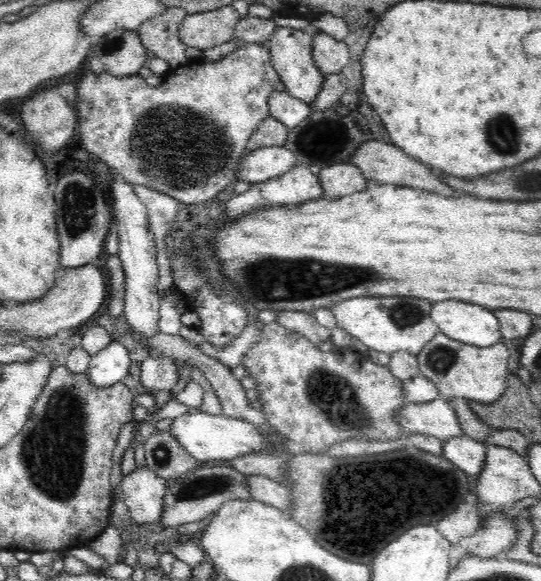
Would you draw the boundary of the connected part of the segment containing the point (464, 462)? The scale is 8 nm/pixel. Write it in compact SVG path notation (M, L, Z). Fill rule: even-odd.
M463 434L444 441L442 456L464 470L470 481L476 482L486 463L486 447L486 444Z

